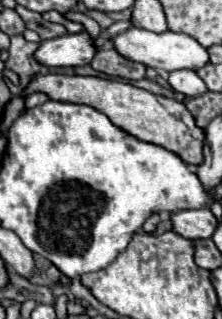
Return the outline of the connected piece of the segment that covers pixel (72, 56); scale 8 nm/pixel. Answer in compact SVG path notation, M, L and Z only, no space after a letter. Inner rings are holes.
M87 32L67 34L41 42L33 56L39 64L47 68L75 68L89 64L95 56L95 48Z

